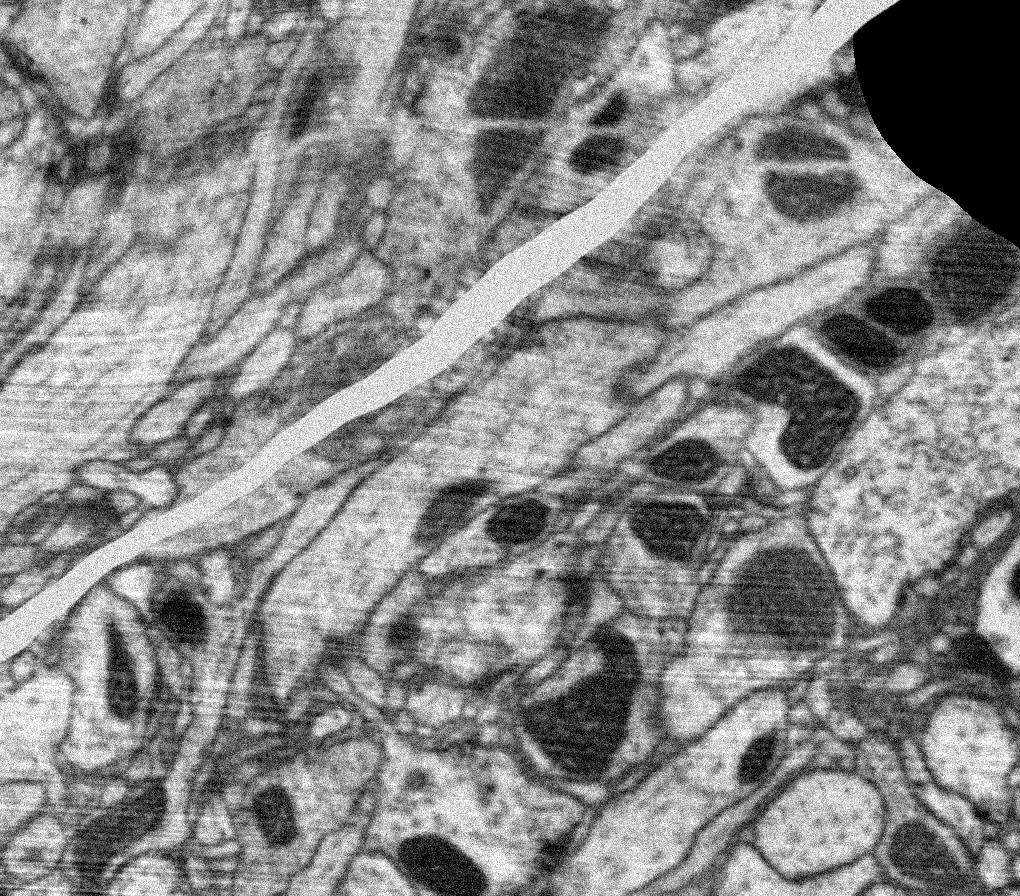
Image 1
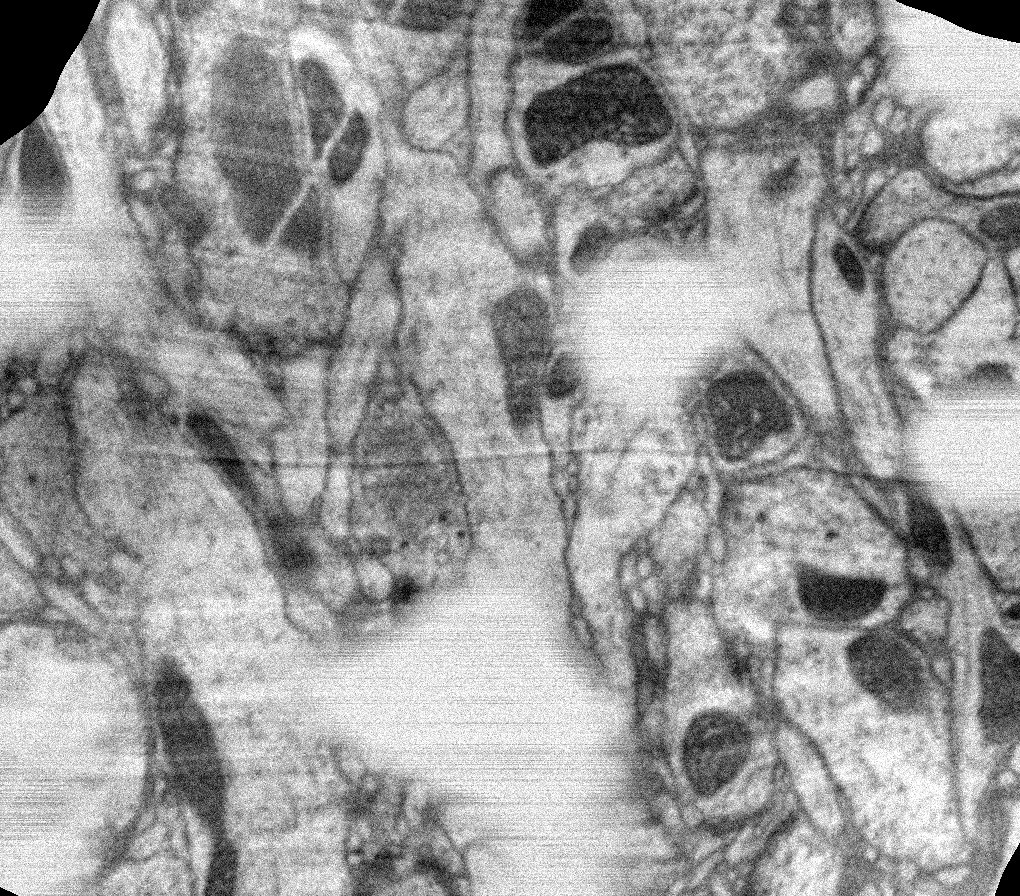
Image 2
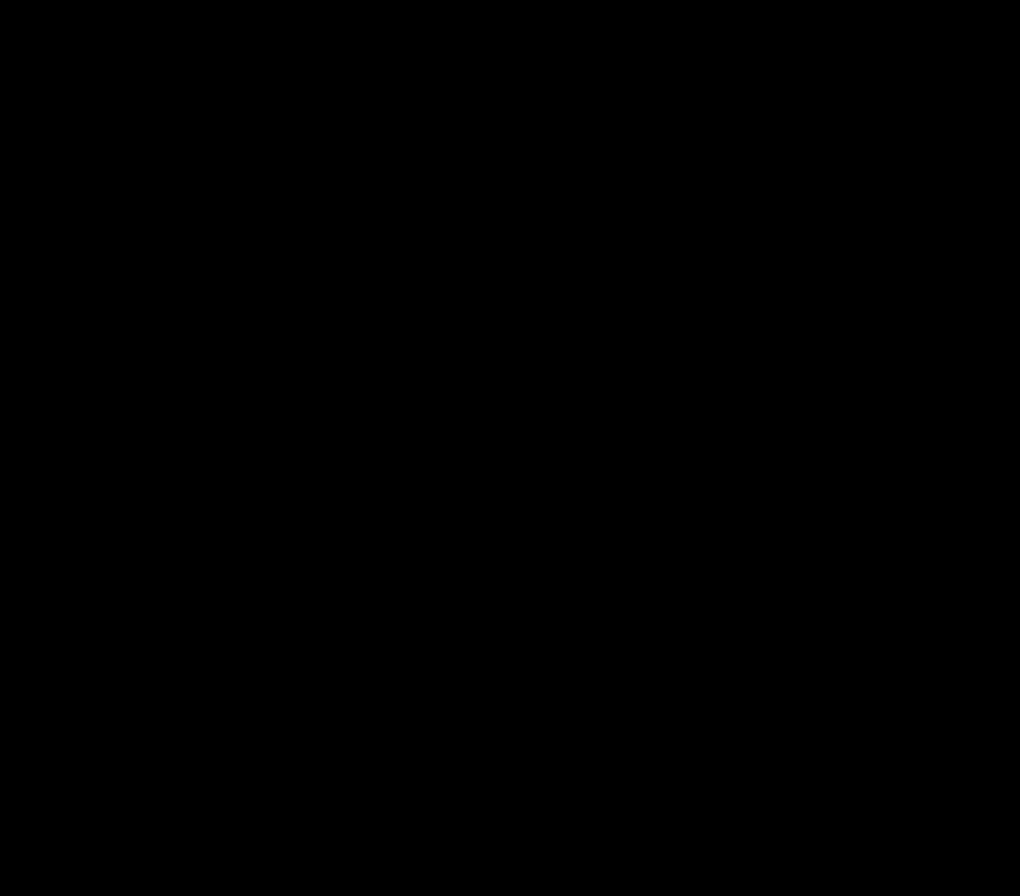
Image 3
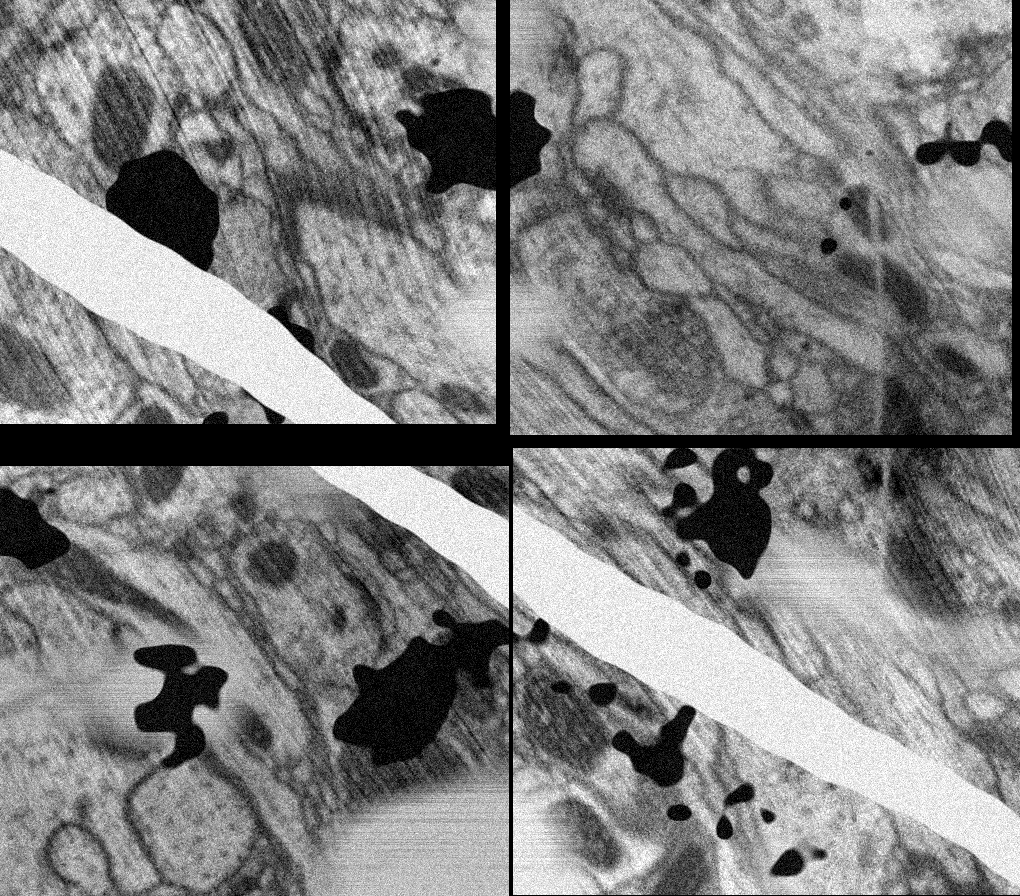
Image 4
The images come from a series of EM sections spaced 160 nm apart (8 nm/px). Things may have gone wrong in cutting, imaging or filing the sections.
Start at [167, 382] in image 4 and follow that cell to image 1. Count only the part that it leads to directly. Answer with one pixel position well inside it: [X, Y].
[307, 894]

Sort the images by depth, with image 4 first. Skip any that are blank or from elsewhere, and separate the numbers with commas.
4, 1, 2

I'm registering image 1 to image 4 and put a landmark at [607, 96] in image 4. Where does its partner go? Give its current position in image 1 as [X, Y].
[89, 458]

